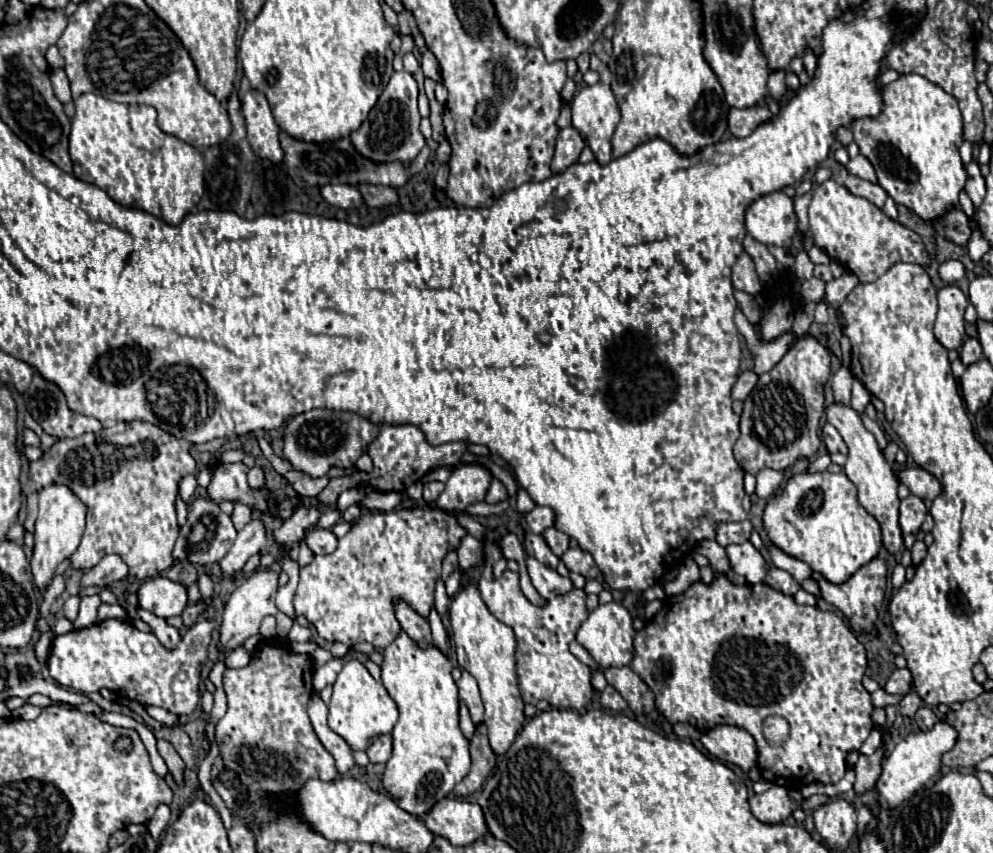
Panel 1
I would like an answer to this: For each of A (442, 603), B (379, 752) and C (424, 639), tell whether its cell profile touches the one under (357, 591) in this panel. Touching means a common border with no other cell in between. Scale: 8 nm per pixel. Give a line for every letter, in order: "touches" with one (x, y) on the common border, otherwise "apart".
A: touches (434, 590)
B: apart
C: touches (409, 605)

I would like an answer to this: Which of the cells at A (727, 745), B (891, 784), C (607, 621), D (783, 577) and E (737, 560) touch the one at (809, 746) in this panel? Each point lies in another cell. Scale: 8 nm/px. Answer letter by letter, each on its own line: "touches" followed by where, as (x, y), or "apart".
A: touches (743, 729)
B: apart
C: touches (633, 648)
D: touches (777, 589)
E: touches (755, 582)

